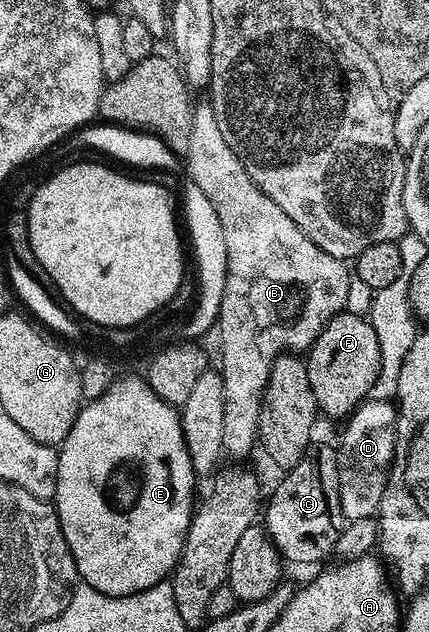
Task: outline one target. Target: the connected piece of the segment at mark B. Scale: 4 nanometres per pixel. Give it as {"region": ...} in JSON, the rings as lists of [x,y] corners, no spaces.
{"region":[[[208,103],[194,105],[192,135],[188,139],[188,151],[184,155],[184,169],[185,165],[187,171],[190,172],[191,178],[189,180],[193,184],[198,185],[200,190],[204,191],[209,202],[216,209],[216,214],[220,217],[220,227],[224,229],[225,246],[227,248],[227,282],[224,284],[223,302],[220,303],[217,319],[217,325],[220,327],[220,349],[222,351],[220,372],[222,382],[224,383],[224,443],[222,448],[227,458],[246,457],[253,449],[256,449],[262,396],[266,390],[266,384],[270,378],[274,361],[280,355],[298,355],[303,351],[309,350],[310,344],[318,338],[320,331],[324,331],[327,323],[337,313],[343,312],[347,308],[346,300],[350,297],[352,273],[343,258],[328,255],[328,251],[316,247],[316,243],[312,243],[312,239],[308,239],[308,235],[304,235],[304,231],[300,231],[300,227],[296,227],[296,223],[292,223],[292,219],[288,219],[288,215],[284,215],[284,211],[280,211],[280,207],[276,207],[276,203],[272,203],[272,199],[268,199],[268,195],[264,195],[264,191],[260,191],[260,187],[256,187],[256,183],[252,183],[248,171],[240,163],[240,159],[236,159],[236,155],[230,150],[228,143],[224,143],[224,135],[220,135],[220,127],[216,127],[216,115]]]}

